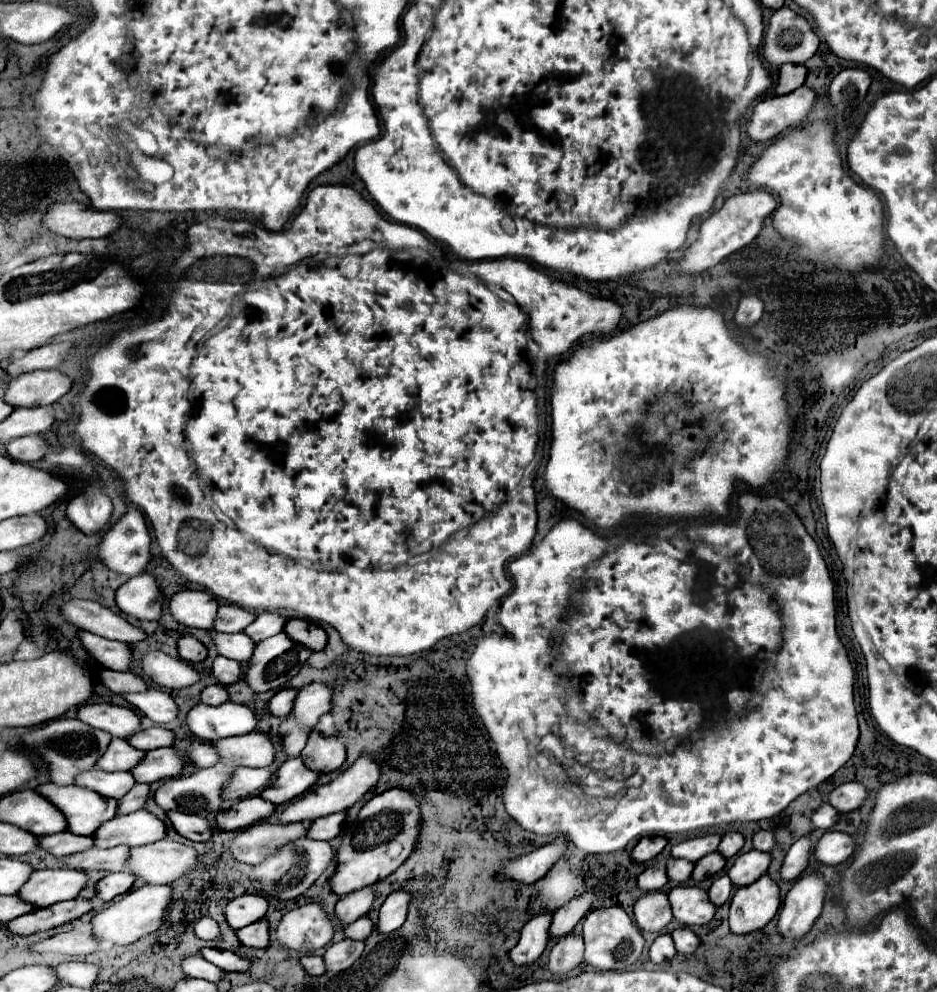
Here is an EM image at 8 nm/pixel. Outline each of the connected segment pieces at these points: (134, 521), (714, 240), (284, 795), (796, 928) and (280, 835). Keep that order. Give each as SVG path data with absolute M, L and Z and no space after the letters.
M129 509L105 535L99 557L117 573L135 577L151 563L151 537L147 521L139 509Z
M755 189L755 191L737 193L737 195L729 197L719 211L711 213L701 223L699 239L685 251L685 255L681 259L681 271L683 273L705 271L705 269L717 265L721 259L725 259L733 251L749 245L759 235L759 231L763 227L763 221L773 213L775 207L777 207L775 197L765 189Z
M291 757L279 767L275 783L271 783L261 793L261 797L275 805L283 805L295 797L305 795L311 789L311 785L317 783L317 779L319 779L319 773L307 769L301 757Z
M821 873L803 875L793 883L783 901L777 923L785 939L799 939L811 929L813 921L823 909L825 891L827 885Z
M267 821L255 823L231 841L231 855L237 861L257 865L263 863L269 855L273 855L283 845L307 837L309 823L287 823L287 825L273 825Z

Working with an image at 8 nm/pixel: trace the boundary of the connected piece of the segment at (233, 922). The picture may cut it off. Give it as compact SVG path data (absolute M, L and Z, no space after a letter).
M257 893L241 895L229 901L229 905L225 907L225 917L227 917L227 923L237 931L245 925L251 925L257 919L263 919L267 909L269 909L267 897Z

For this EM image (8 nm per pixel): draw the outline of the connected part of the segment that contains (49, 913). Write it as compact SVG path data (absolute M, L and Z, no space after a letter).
M75 897L71 901L55 903L51 907L43 907L33 913L27 913L23 917L17 917L17 919L9 921L7 927L17 935L31 935L35 931L47 931L47 929L59 927L63 923L69 923L89 911L93 911L93 899Z

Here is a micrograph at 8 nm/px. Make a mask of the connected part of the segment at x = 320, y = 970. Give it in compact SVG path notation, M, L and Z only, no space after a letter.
M307 955L301 957L301 965L309 975L323 975L325 973L325 961L319 955Z

